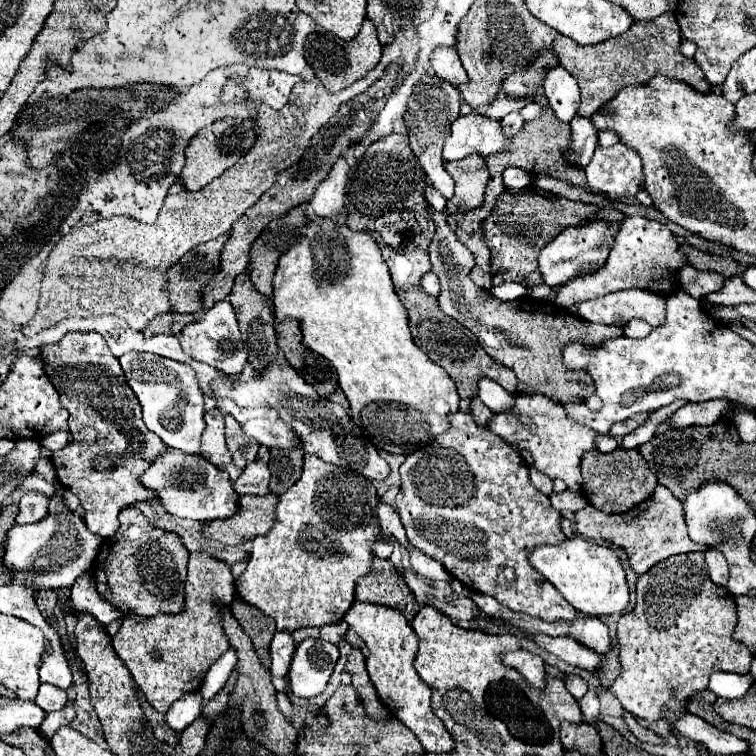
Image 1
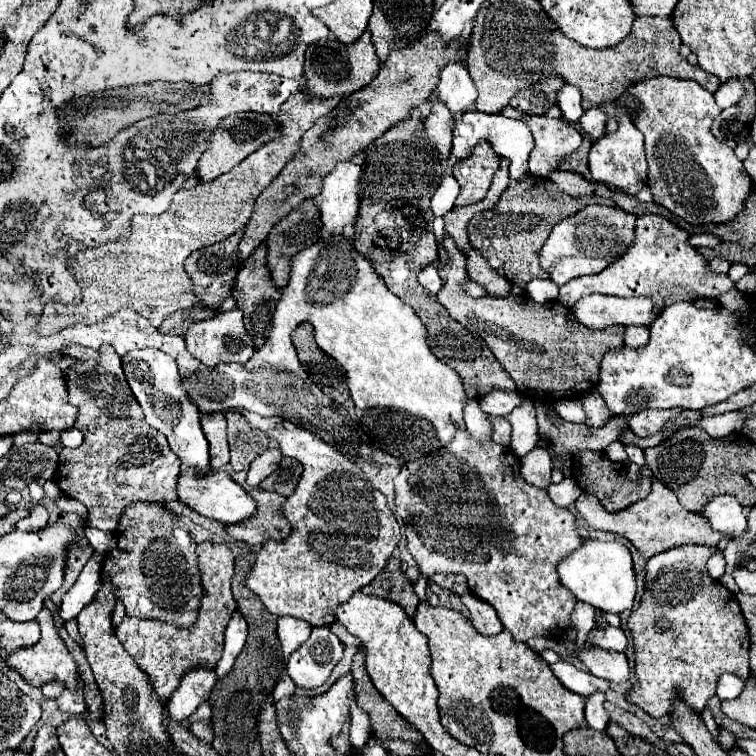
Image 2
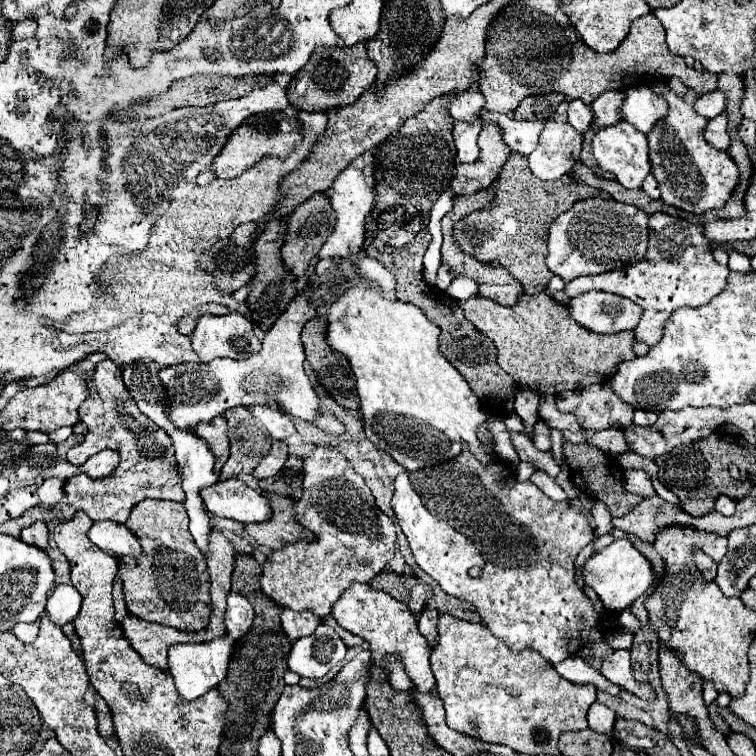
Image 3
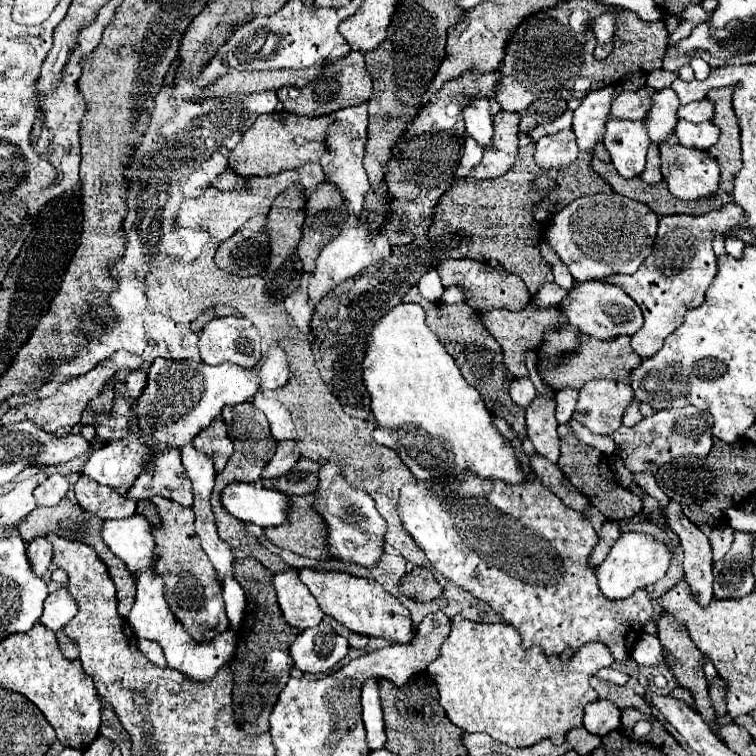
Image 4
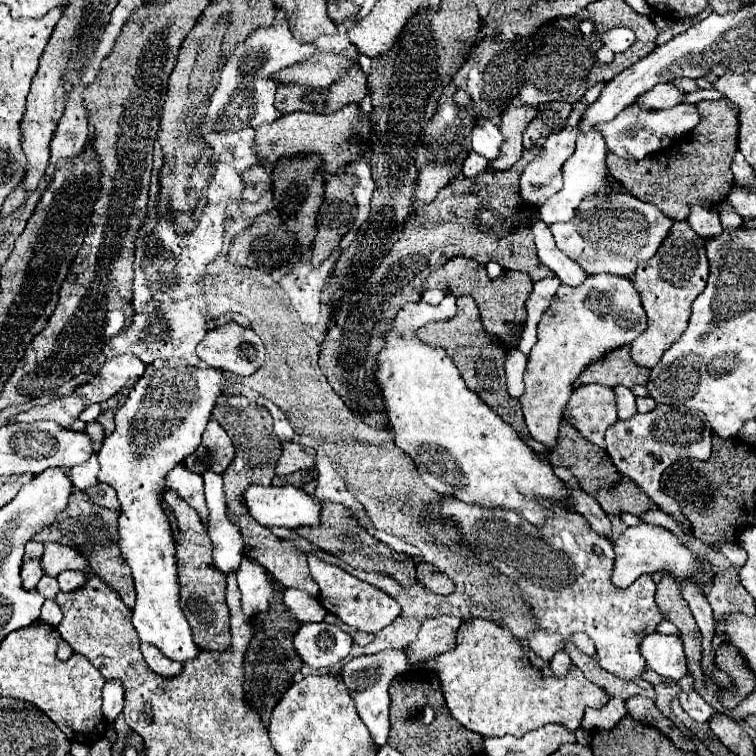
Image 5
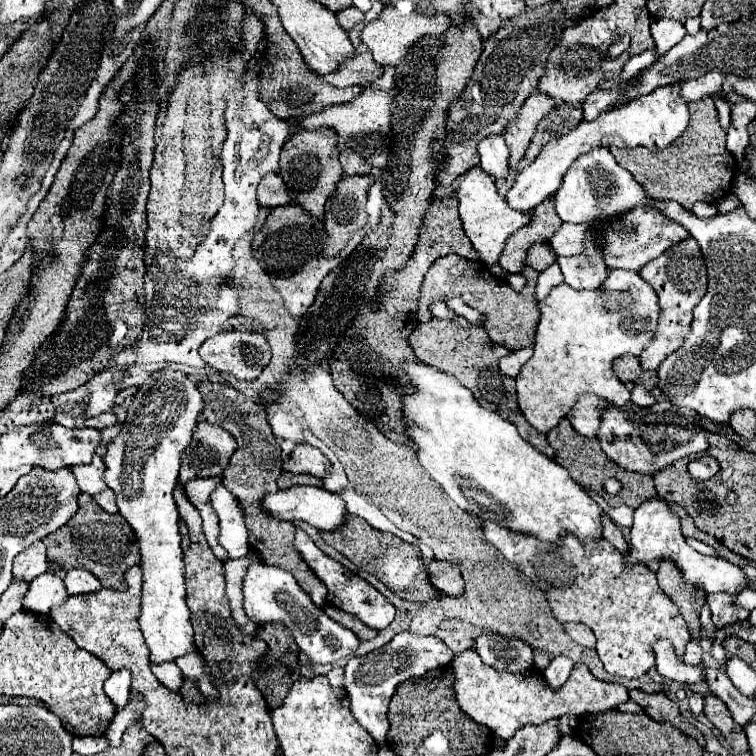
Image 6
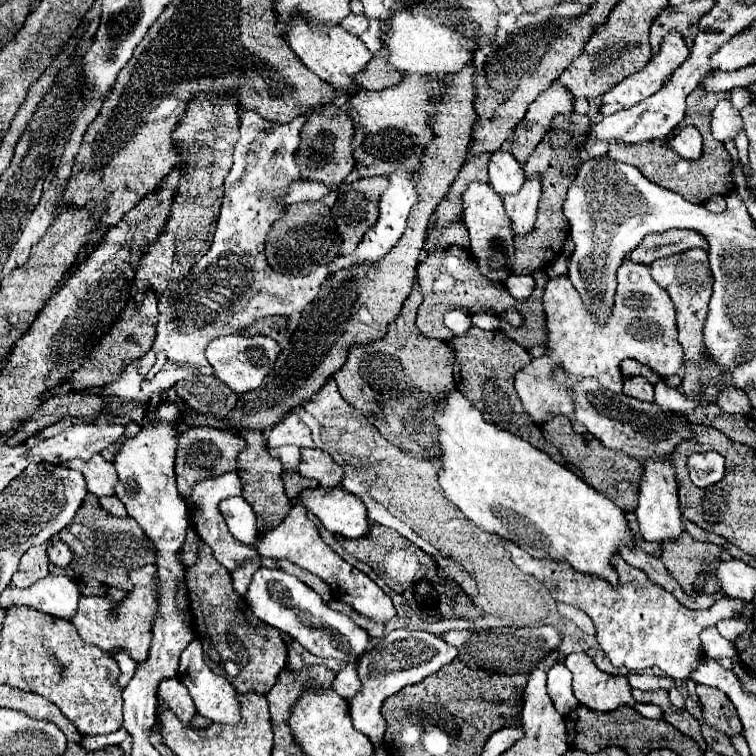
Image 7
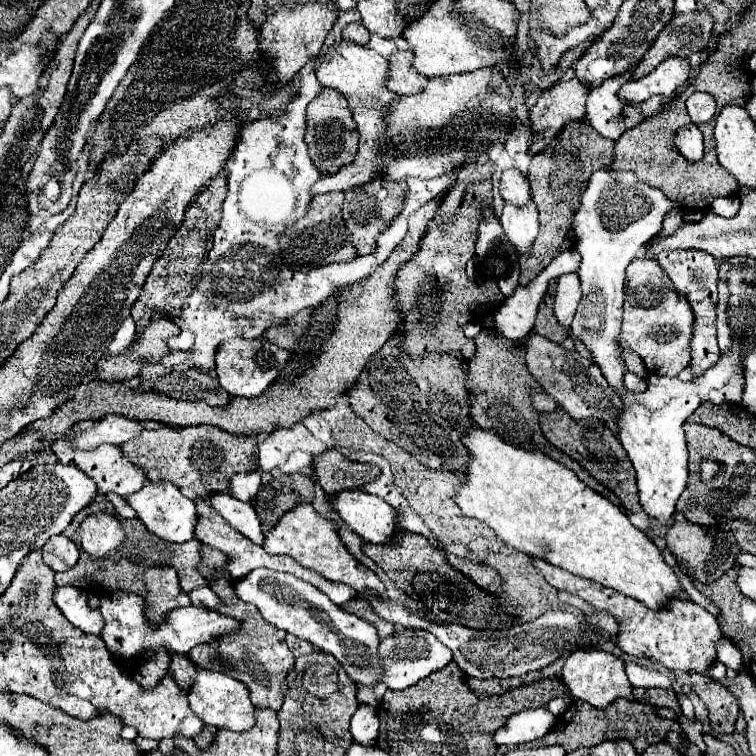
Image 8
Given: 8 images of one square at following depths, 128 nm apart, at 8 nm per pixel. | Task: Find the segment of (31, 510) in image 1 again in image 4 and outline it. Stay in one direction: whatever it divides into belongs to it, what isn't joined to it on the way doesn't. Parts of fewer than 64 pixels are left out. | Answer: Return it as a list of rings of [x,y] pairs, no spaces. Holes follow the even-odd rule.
[[[38,536],[28,542],[28,558],[32,560],[32,568],[36,568],[36,574],[44,578],[52,562],[52,544],[46,540],[46,536]]]

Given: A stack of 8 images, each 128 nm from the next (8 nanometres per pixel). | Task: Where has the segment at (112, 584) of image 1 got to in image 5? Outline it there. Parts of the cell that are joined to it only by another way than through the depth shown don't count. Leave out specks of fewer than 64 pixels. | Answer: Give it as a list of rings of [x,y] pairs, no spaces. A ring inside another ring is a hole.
[[[164,492],[162,500],[174,512],[178,520],[180,538],[176,540],[176,564],[178,564],[178,582],[180,582],[180,608],[186,614],[186,620],[192,628],[194,642],[202,650],[226,650],[230,646],[230,612],[226,606],[226,578],[212,564],[212,544],[204,524],[194,508],[188,508],[176,492]]]

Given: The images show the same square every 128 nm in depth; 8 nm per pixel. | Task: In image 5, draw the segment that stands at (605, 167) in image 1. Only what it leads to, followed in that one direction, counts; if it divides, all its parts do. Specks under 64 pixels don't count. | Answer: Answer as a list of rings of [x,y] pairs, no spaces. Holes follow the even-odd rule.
[[[632,104],[624,108],[612,122],[600,124],[598,128],[604,134],[604,140],[610,152],[614,152],[616,156],[624,160],[642,160],[660,150],[662,136],[682,136],[694,130],[698,124],[700,124],[700,112],[692,104],[682,104],[682,106],[666,108],[660,112],[644,112],[638,104]]]

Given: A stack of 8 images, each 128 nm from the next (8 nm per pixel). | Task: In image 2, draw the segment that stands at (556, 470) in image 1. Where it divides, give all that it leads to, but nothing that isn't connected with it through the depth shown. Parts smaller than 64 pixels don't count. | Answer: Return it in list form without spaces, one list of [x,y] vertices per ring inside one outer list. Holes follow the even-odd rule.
[[[536,402],[534,404],[536,408],[536,416],[538,416],[538,434],[540,434],[540,442],[546,440],[548,446],[546,450],[550,452],[552,456],[552,466],[554,468],[566,468],[572,464],[574,460],[574,454],[576,452],[582,452],[582,450],[604,450],[610,442],[616,442],[620,440],[620,436],[628,430],[628,422],[630,422],[630,414],[620,414],[620,416],[614,416],[608,420],[608,424],[604,424],[602,428],[588,428],[586,424],[572,424],[572,422],[566,422],[562,418],[558,420],[552,420],[550,418],[550,412],[554,412],[552,406],[544,404],[544,402]]]

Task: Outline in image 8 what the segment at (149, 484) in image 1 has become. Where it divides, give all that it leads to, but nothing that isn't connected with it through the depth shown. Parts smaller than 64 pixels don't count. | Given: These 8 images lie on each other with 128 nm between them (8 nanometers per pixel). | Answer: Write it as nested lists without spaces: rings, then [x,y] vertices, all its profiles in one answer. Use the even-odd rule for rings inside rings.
[[[344,490],[328,496],[328,504],[364,542],[388,542],[392,532],[398,532],[394,524],[396,512],[378,496],[368,496],[360,490]]]

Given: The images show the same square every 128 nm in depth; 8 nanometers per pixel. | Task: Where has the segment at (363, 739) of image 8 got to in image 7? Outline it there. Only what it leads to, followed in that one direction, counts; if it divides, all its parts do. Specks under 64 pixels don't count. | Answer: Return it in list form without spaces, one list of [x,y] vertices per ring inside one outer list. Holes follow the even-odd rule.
[[[392,630],[388,636],[384,636],[382,642],[378,642],[372,650],[362,654],[360,662],[356,664],[360,688],[356,696],[350,700],[350,716],[356,730],[364,732],[376,748],[382,746],[386,720],[380,714],[380,706],[384,704],[384,700],[396,694],[398,690],[402,690],[404,686],[420,682],[428,674],[438,672],[456,656],[458,656],[458,650],[446,644],[440,636],[434,636],[430,632],[416,632],[416,630]]]

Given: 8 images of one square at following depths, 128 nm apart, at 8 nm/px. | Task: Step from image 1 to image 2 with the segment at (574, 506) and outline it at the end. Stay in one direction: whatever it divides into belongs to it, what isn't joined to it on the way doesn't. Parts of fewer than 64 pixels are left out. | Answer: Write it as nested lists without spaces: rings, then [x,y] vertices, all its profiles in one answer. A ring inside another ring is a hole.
[[[564,478],[560,484],[551,483],[546,492],[557,506],[568,508],[575,503],[583,491],[572,478]]]

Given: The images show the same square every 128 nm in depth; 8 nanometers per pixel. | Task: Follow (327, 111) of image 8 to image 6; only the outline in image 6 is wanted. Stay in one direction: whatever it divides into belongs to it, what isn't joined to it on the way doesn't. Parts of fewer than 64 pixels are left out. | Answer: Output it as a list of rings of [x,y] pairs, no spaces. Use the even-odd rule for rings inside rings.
[[[328,128],[316,132],[294,132],[280,152],[280,168],[276,174],[284,180],[292,194],[290,204],[300,206],[306,214],[320,220],[324,216],[324,204],[336,188],[336,180],[340,180],[342,176],[336,138],[332,136],[332,132],[328,132]]]

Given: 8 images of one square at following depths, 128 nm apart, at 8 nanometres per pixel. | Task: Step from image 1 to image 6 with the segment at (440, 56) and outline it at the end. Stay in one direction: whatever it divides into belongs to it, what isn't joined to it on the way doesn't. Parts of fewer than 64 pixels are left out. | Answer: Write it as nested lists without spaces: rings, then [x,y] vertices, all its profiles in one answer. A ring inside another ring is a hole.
[[[490,134],[478,142],[480,166],[494,178],[508,176],[508,146],[502,134]]]

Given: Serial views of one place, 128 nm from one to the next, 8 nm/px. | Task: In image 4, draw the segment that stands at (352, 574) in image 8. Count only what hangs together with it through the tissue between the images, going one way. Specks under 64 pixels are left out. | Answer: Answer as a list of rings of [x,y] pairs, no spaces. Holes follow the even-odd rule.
[[[308,568],[300,570],[300,580],[308,586],[320,610],[336,618],[348,630],[360,632],[370,638],[384,638],[394,644],[412,642],[414,626],[410,620],[410,612],[400,604],[398,598],[388,594],[376,580],[358,578],[346,572],[328,572],[328,576],[316,576],[316,572],[308,572]]]

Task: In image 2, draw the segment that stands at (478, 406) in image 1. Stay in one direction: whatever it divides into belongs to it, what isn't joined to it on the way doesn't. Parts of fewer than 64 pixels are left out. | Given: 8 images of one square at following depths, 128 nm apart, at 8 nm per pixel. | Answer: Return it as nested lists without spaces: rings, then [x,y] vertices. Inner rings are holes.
[[[488,416],[490,420],[490,426],[492,426],[492,440],[496,444],[504,444],[504,446],[510,446],[510,432],[512,432],[512,426],[506,418],[492,418]]]

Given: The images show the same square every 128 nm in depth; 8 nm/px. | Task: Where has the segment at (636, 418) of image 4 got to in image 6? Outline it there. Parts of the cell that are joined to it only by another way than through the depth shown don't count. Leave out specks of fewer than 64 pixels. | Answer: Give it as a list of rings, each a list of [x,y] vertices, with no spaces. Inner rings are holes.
[[[610,270],[608,278],[596,290],[574,290],[568,284],[552,288],[546,300],[540,302],[540,322],[536,328],[534,356],[522,366],[516,378],[518,406],[524,418],[540,432],[548,434],[570,412],[578,392],[600,392],[610,404],[624,407],[630,401],[630,390],[612,372],[612,360],[622,354],[640,356],[648,340],[652,340],[658,322],[658,300],[652,286],[638,272]]]

